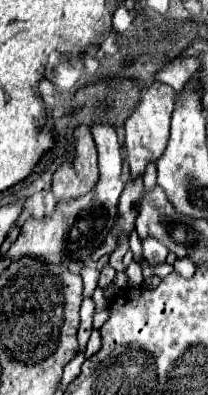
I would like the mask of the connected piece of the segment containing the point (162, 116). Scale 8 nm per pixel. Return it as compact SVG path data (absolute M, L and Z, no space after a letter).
M154 82L152 86L148 86L140 92L140 100L138 100L132 116L124 124L124 130L126 130L126 144L124 146L128 150L132 176L142 174L146 164L154 162L164 152L168 132L170 132L172 110L174 110L174 90L168 84Z

